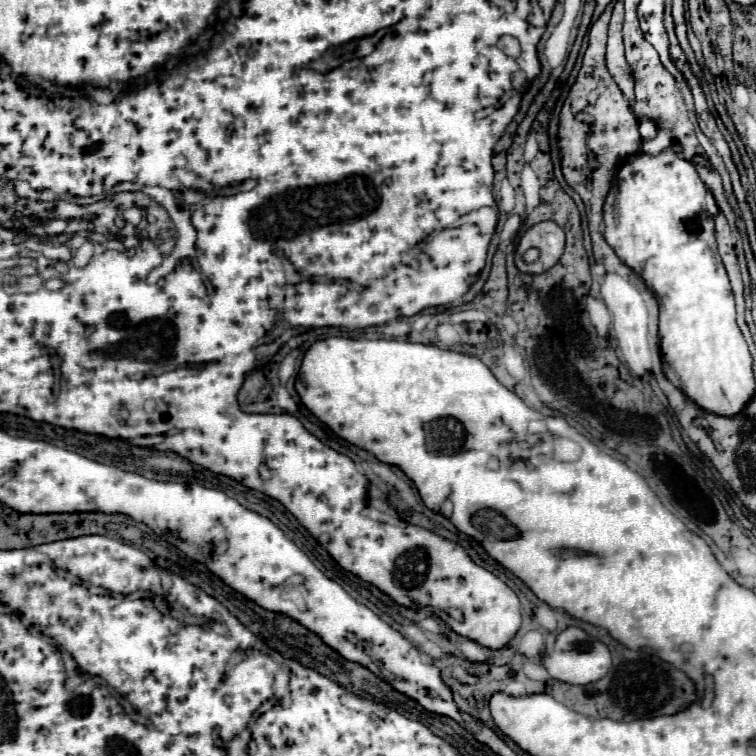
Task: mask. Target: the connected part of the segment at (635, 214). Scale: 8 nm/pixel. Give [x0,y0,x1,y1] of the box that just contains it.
[604,146,754,416]

